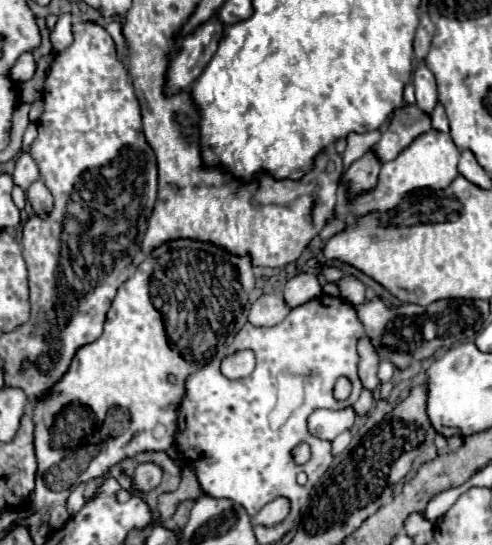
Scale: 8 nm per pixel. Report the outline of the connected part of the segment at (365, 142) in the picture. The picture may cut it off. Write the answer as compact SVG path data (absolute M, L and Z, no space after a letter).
M370 131L366 135L358 135L358 133L348 135L348 139L346 139L348 141L348 147L344 151L344 169L350 163L354 163L356 159L360 159L376 141L380 141L380 137L382 137L380 131Z

